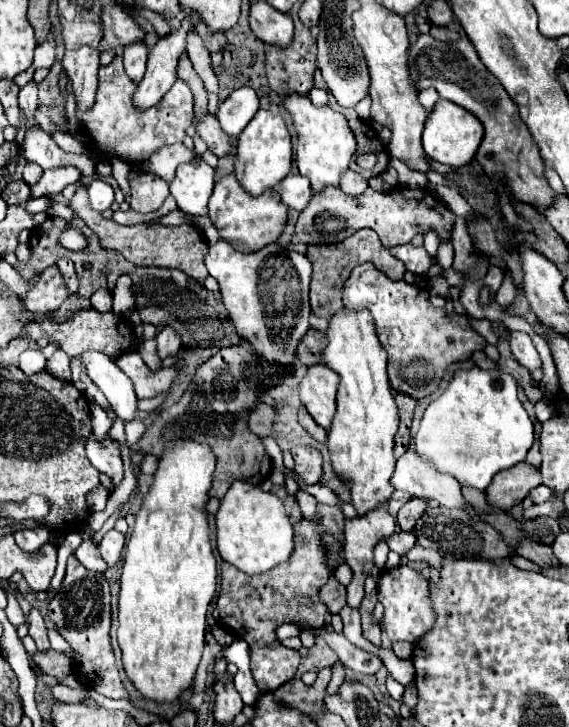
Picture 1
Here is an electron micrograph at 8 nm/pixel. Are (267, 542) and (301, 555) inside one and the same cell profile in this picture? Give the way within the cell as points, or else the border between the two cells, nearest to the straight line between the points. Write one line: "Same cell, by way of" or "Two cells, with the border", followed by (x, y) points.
Two cells, with the border (224, 561), (233, 564), (238, 570), (249, 575), (260, 575), (269, 572), (272, 568), (286, 563), (290, 559), (290, 554), (294, 549), (293, 525)

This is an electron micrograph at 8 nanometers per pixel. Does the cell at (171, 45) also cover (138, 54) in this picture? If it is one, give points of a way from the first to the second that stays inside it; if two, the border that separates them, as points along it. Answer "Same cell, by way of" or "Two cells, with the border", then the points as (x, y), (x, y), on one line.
Two cells, with the border (137, 83), (140, 83), (142, 81), (142, 78), (144, 78), (144, 74), (146, 73), (149, 50)

